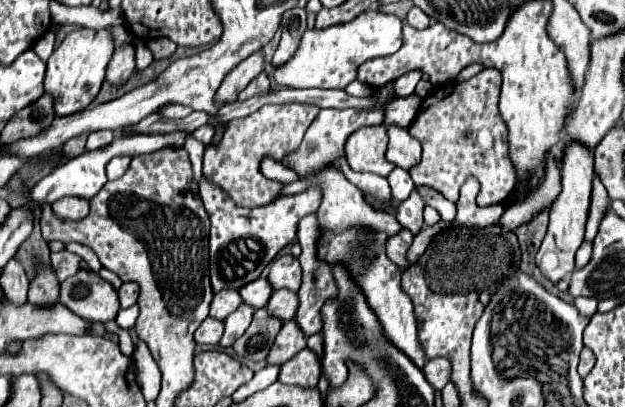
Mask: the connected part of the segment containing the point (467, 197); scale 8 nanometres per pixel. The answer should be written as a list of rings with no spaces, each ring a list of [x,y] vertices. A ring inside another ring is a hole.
[[[469,177],[462,185],[457,206],[457,220],[461,224],[471,224],[471,226],[489,226],[495,224],[501,214],[505,212],[505,208],[509,206],[509,200],[505,202],[497,202],[491,206],[477,206],[476,196],[480,190],[479,182],[474,177]]]

